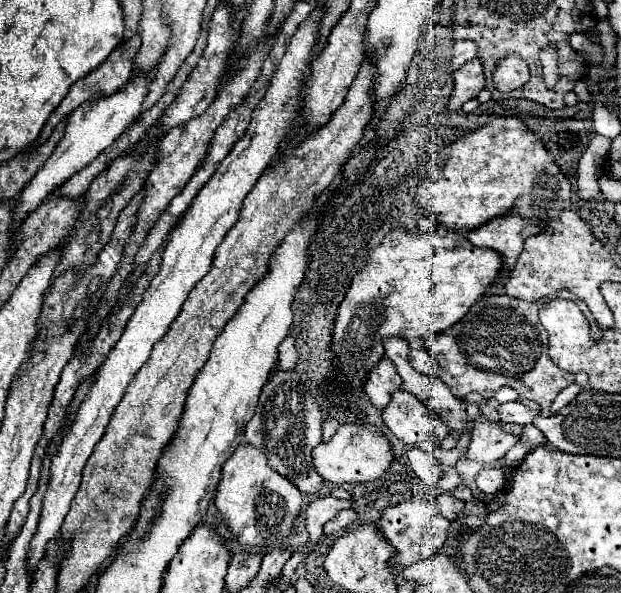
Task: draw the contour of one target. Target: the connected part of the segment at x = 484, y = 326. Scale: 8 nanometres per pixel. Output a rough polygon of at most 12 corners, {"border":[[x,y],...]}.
{"border":[[483,296],[425,340],[459,398],[511,386],[549,410],[573,382],[539,302]]}

